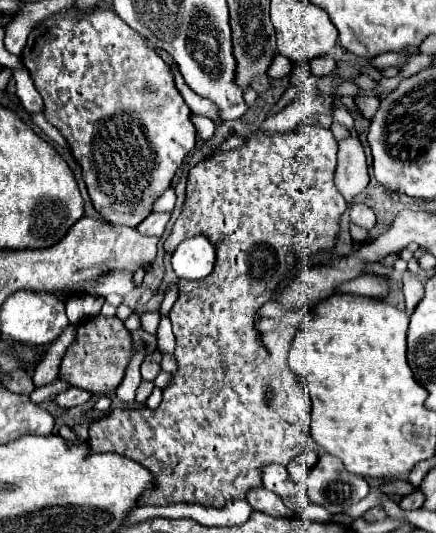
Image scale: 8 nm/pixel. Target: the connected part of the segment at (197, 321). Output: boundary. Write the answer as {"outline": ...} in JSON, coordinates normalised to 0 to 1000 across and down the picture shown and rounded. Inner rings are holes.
{"outline":[[[688,235],[674,246],[661,250],[606,250],[592,246],[587,253],[578,253],[555,276],[514,283],[514,287],[495,287],[468,302],[459,302],[431,328],[431,343],[427,343],[427,377],[422,377],[422,392],[413,400],[413,407],[404,411],[390,445],[376,456],[376,467],[404,463],[413,452],[431,448],[431,445],[450,445],[450,441],[472,441],[486,460],[495,463],[495,501],[486,512],[463,525],[424,525],[408,527],[411,553],[390,583],[390,602],[394,602],[394,625],[404,632],[404,655],[399,655],[399,670],[408,677],[408,692],[404,700],[394,700],[394,715],[390,722],[381,722],[372,730],[372,756],[362,760],[358,771],[330,771],[330,767],[261,767],[248,775],[248,782],[225,786],[216,794],[206,794],[206,820],[202,820],[202,835],[211,850],[271,850],[284,854],[321,872],[330,872],[353,902],[358,914],[344,921],[330,921],[330,929],[321,929],[317,947],[390,947],[390,944],[459,944],[468,951],[514,951],[514,944],[532,940],[532,936],[564,936],[564,925],[583,914],[601,914],[601,880],[619,869],[642,869],[642,872],[661,872],[683,850],[693,850],[706,835],[711,835],[711,816],[706,816],[706,801],[711,801],[711,760],[683,760],[674,756],[674,749],[665,749],[665,741],[651,734],[647,726],[647,700],[642,692],[619,677],[619,662],[610,659],[610,651],[596,644],[596,625],[587,617],[587,606],[596,598],[592,583],[596,576],[619,565],[628,557],[628,546],[638,538],[638,531],[651,523],[651,512],[661,505],[661,475],[688,475],[688,486],[711,486],[739,471],[757,471],[771,460],[771,445],[780,437],[780,407],[794,396],[794,377],[784,373],[780,358],[766,347],[766,321],[771,321],[771,287],[775,287],[775,268],[761,253],[757,242],[743,242],[734,235]]]}

